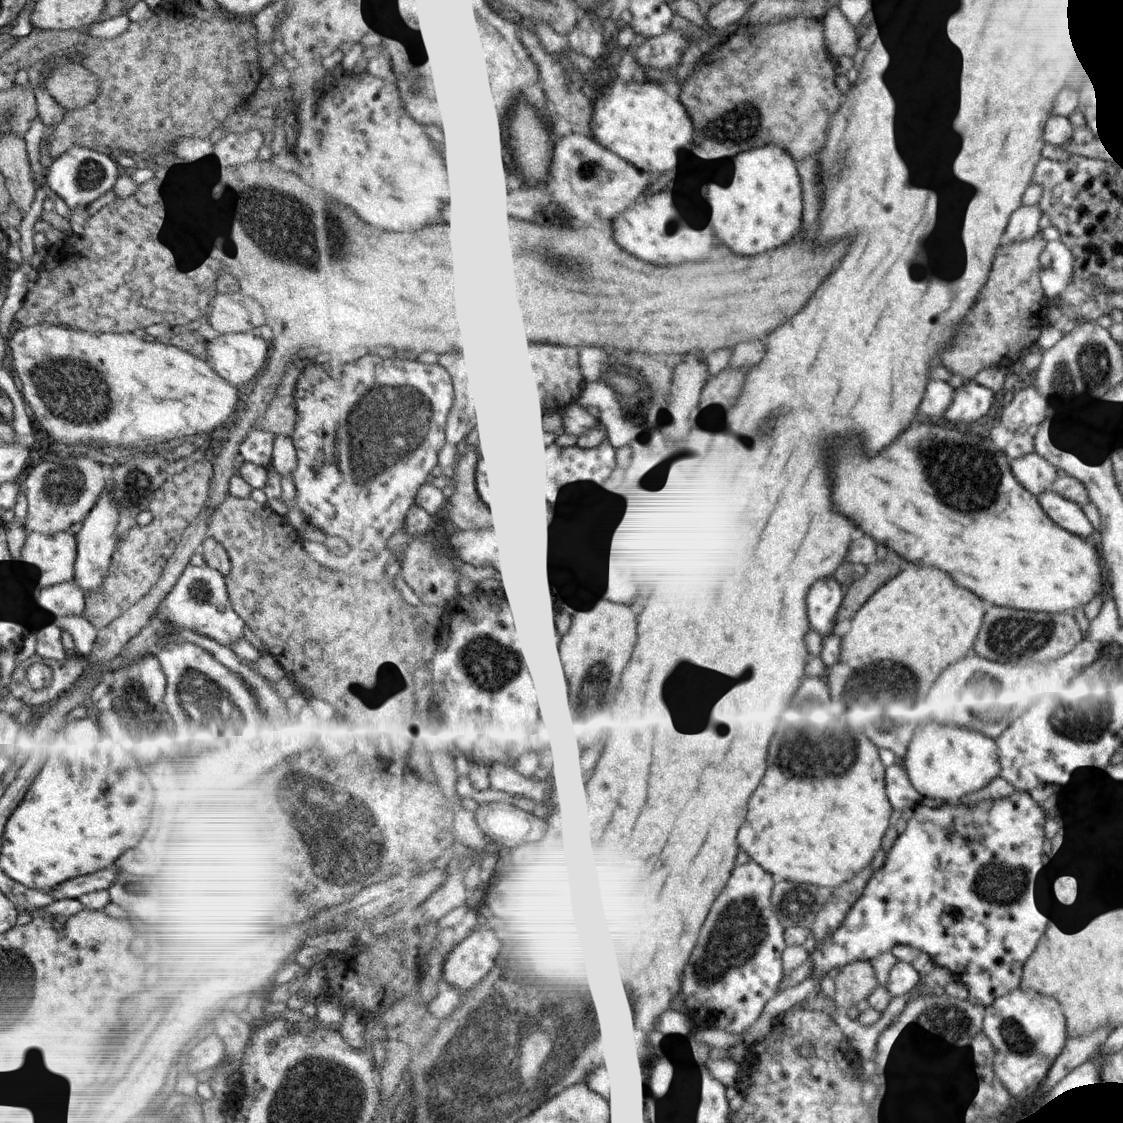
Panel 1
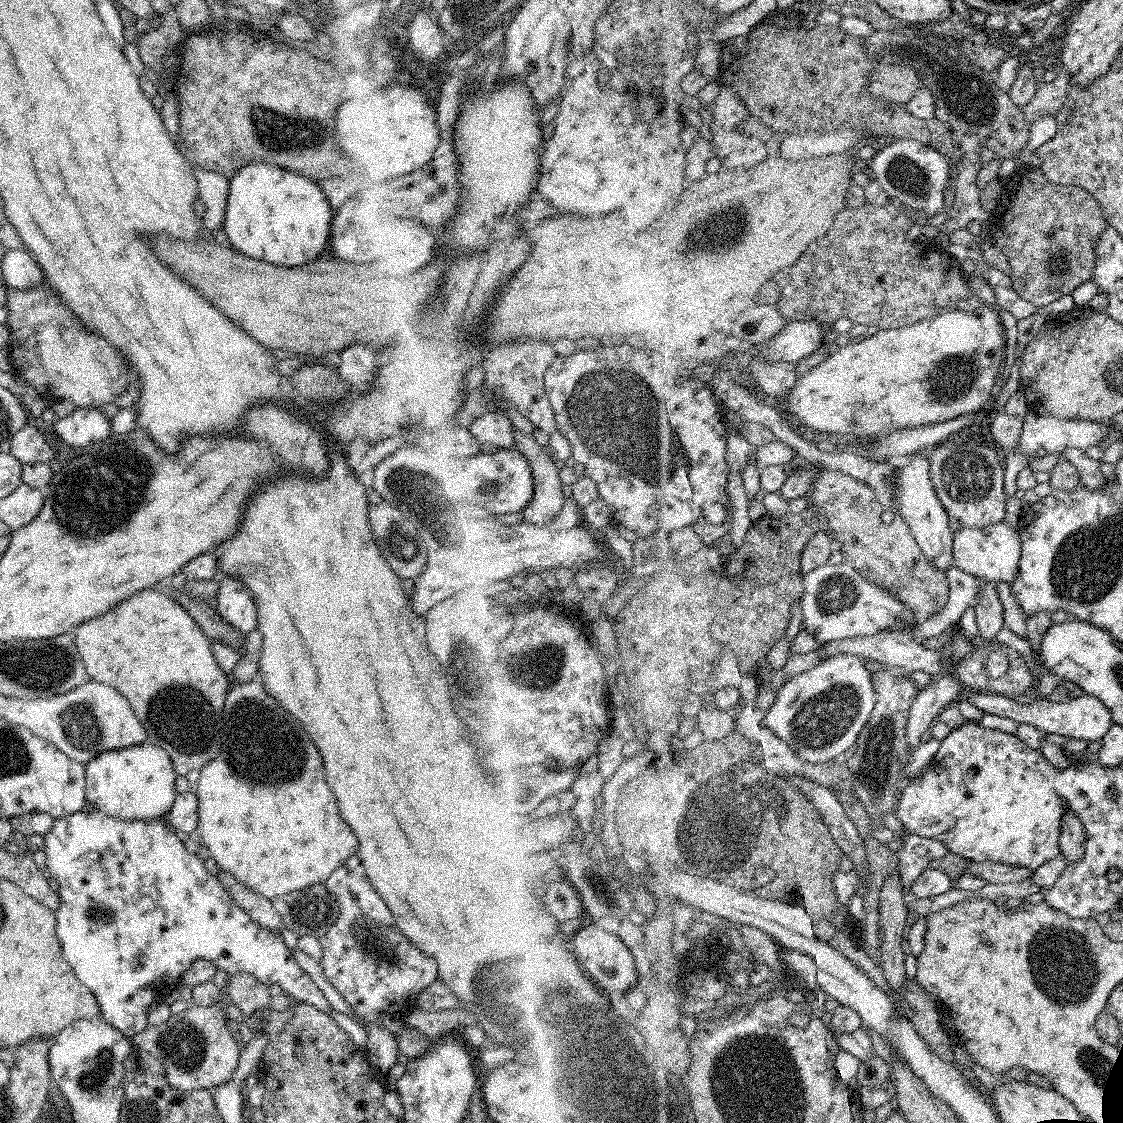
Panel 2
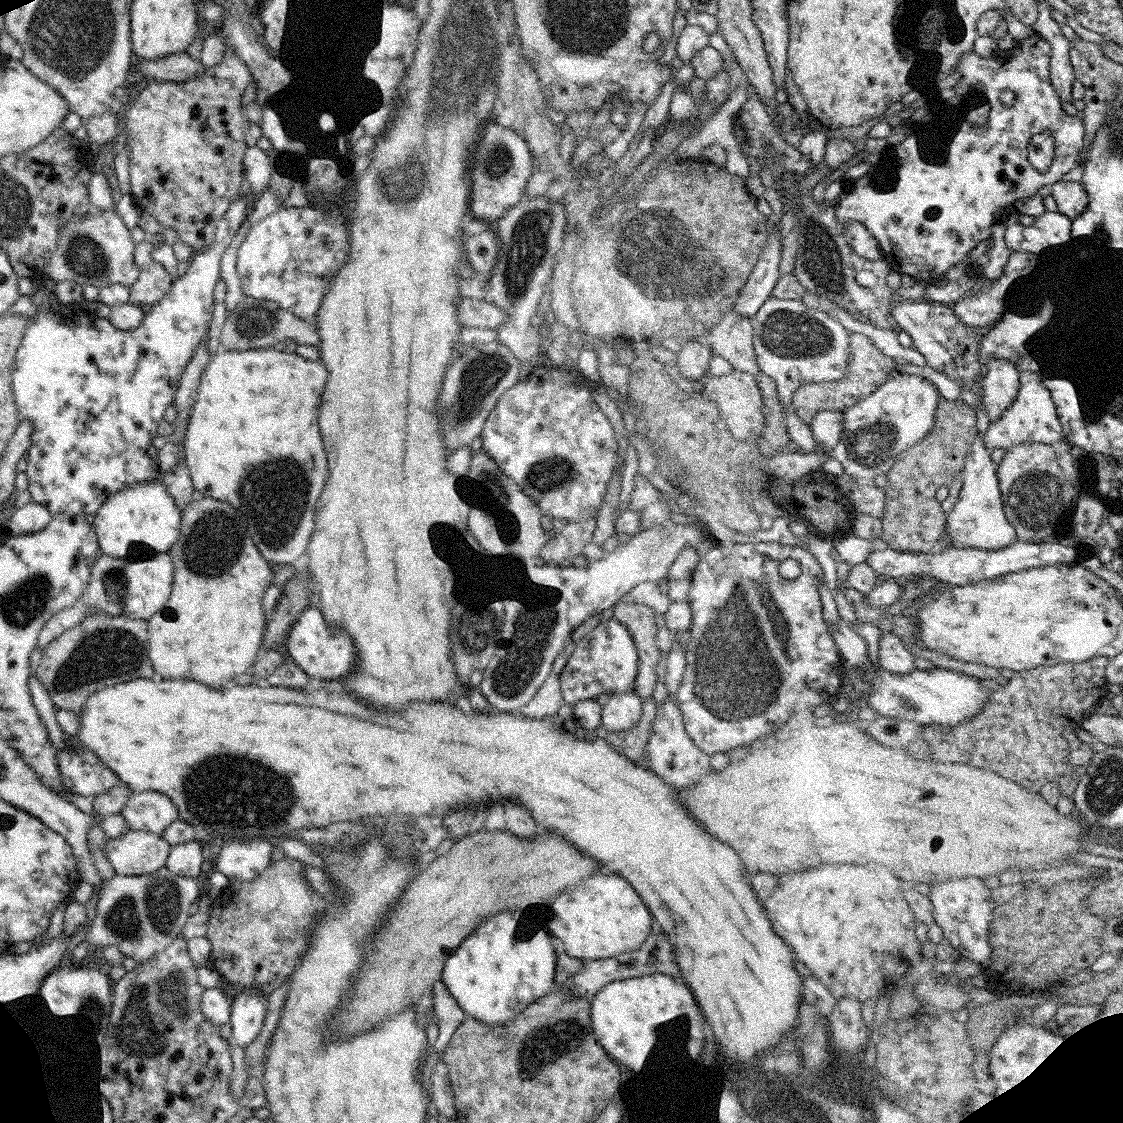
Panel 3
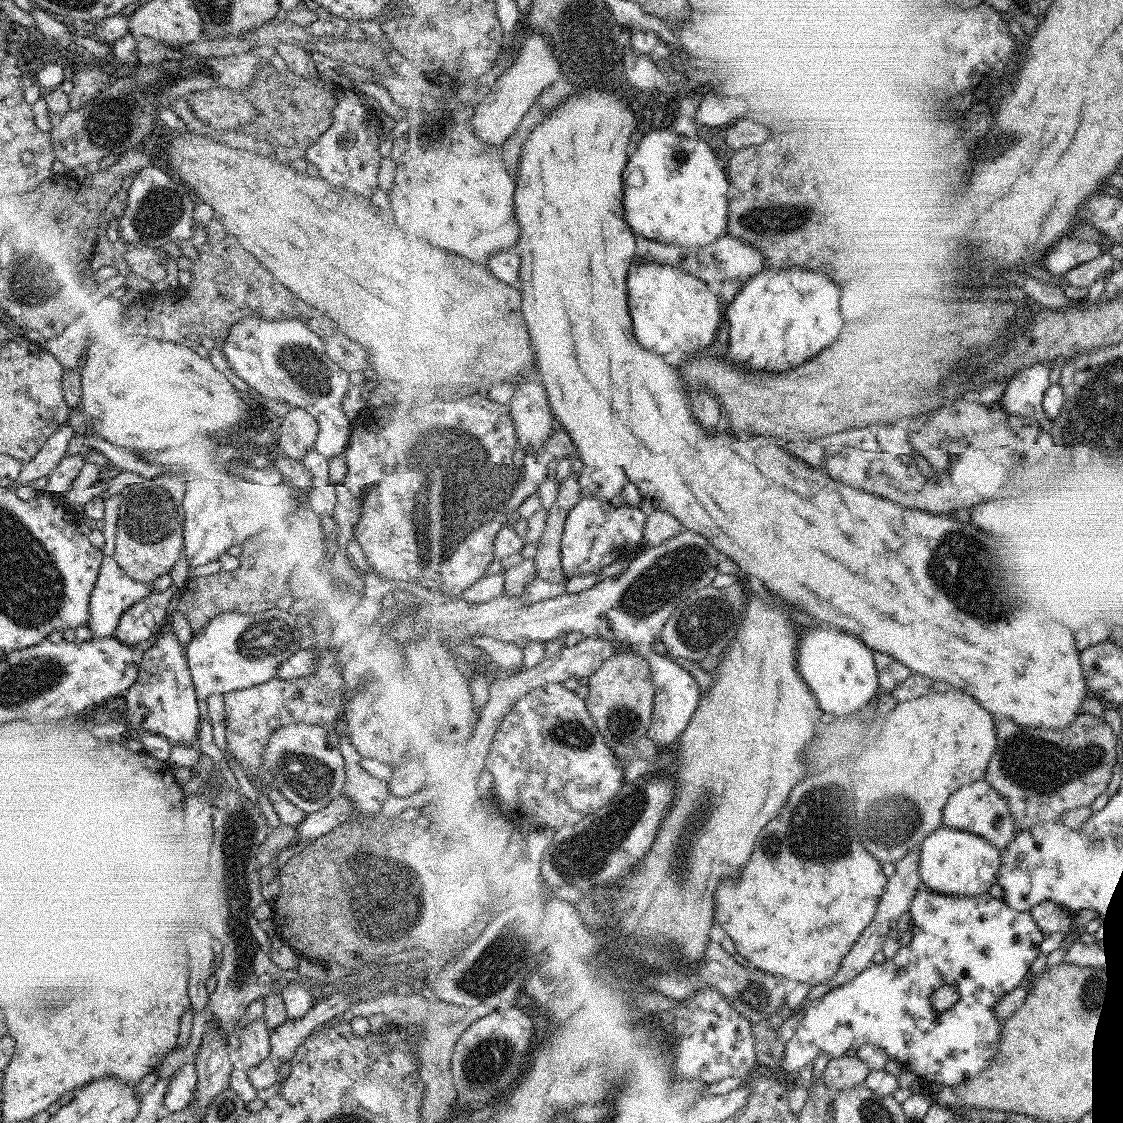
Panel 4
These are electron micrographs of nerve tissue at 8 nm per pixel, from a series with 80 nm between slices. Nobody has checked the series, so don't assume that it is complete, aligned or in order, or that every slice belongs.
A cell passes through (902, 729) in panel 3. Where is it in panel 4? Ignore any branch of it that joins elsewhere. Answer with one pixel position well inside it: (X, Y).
(350, 357)

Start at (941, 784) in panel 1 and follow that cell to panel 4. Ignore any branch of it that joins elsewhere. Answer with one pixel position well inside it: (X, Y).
(955, 862)

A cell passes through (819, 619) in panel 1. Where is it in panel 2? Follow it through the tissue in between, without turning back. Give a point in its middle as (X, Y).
(234, 605)

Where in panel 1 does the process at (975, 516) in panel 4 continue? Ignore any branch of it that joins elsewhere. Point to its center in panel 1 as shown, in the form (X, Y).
(972, 403)

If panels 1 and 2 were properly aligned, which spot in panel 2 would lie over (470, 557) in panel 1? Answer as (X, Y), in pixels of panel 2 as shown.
(547, 556)

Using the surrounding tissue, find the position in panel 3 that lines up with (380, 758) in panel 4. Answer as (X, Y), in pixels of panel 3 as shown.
(724, 381)

